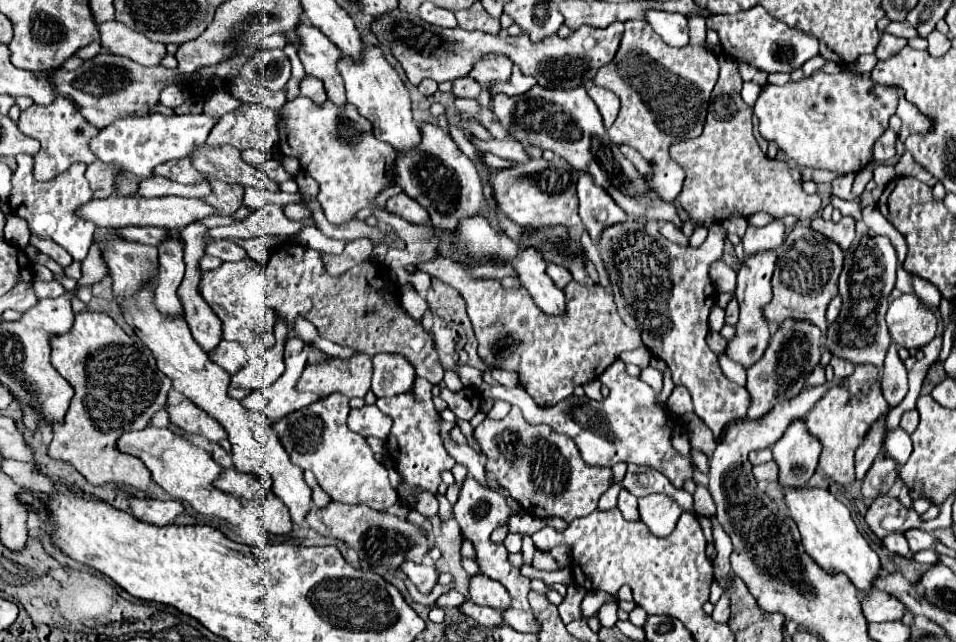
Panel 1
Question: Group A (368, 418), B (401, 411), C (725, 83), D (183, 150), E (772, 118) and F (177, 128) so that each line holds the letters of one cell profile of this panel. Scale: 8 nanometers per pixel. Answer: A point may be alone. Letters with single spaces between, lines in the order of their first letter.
A
B
C
D F
E

